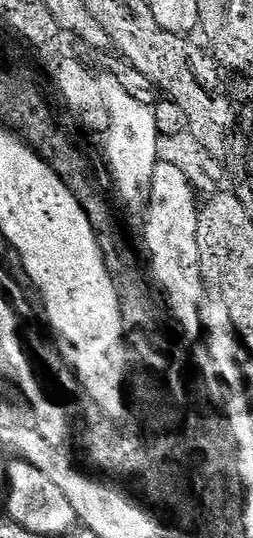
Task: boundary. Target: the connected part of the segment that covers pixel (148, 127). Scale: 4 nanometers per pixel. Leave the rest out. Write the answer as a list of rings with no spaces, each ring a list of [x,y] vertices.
[[[115,73],[101,74],[99,81],[106,109],[110,113],[106,138],[108,138],[108,167],[112,170],[112,179],[126,202],[136,203],[139,199],[141,202],[161,158],[159,143],[162,143],[162,137],[154,121],[153,107],[142,105],[135,97],[130,97],[130,93],[126,93],[126,89],[118,82]]]

